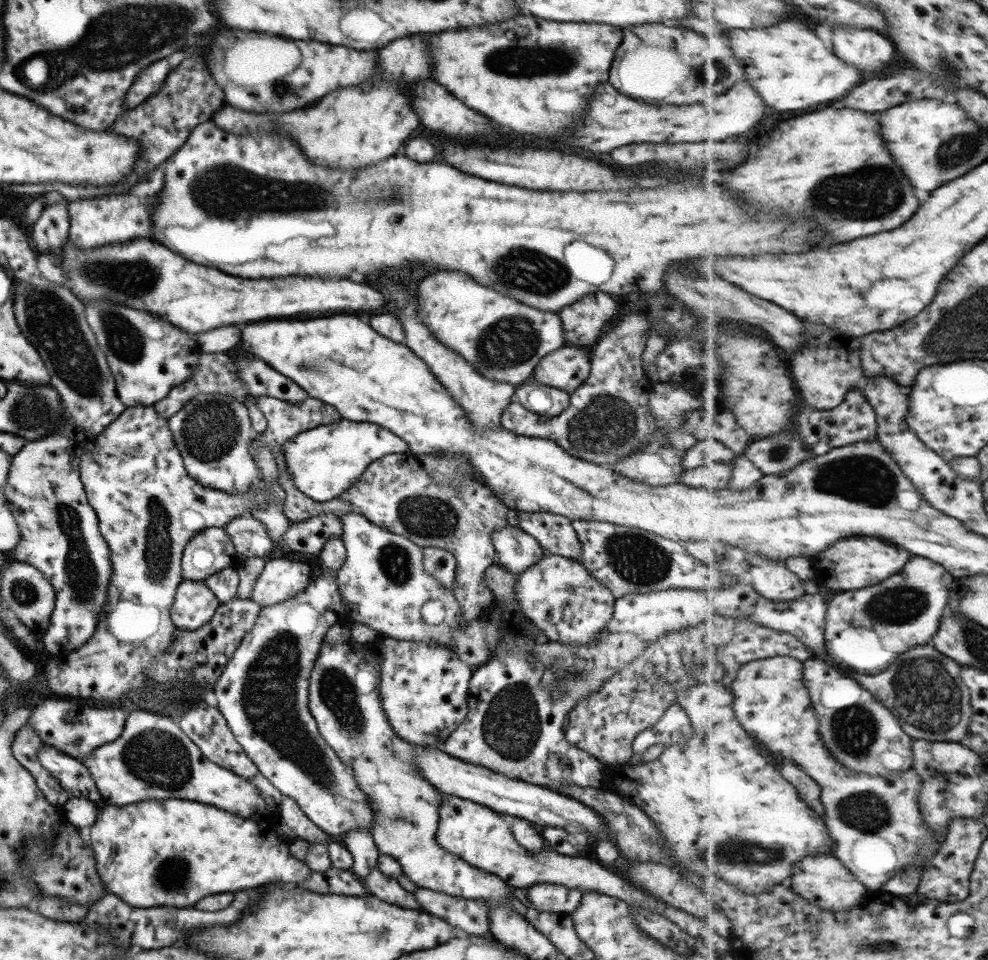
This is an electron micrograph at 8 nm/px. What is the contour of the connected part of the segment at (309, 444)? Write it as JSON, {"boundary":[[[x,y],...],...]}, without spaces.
{"boundary":[[[343,418],[335,423],[299,432],[280,448],[292,485],[307,498],[320,503],[345,492],[374,460],[409,452],[406,442],[389,430],[369,422],[350,422]]]}

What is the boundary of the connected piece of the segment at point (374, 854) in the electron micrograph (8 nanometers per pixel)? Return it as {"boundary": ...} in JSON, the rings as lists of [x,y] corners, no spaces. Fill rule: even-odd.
{"boundary":[[[365,829],[349,830],[341,836],[341,843],[352,856],[351,870],[356,878],[363,880],[370,868],[377,866],[380,852],[376,849],[372,836]]]}

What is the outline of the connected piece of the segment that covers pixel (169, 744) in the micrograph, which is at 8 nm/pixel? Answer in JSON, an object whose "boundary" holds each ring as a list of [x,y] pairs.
{"boundary":[[[145,710],[131,712],[124,720],[121,734],[113,742],[98,746],[87,758],[79,762],[91,775],[91,780],[100,794],[100,804],[125,806],[140,801],[161,801],[165,798],[204,803],[255,822],[263,821],[268,816],[268,808],[260,800],[257,788],[251,782],[245,782],[233,772],[207,760],[193,741],[173,724],[170,717]]]}

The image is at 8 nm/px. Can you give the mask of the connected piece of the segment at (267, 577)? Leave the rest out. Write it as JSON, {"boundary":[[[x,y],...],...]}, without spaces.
{"boundary":[[[283,557],[269,559],[253,584],[249,600],[260,607],[278,604],[301,592],[311,577],[309,566],[304,563]]]}

